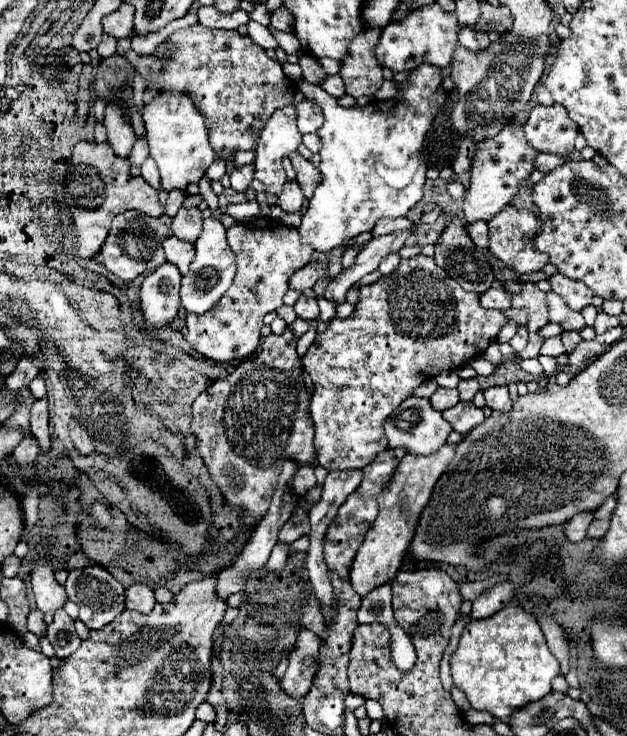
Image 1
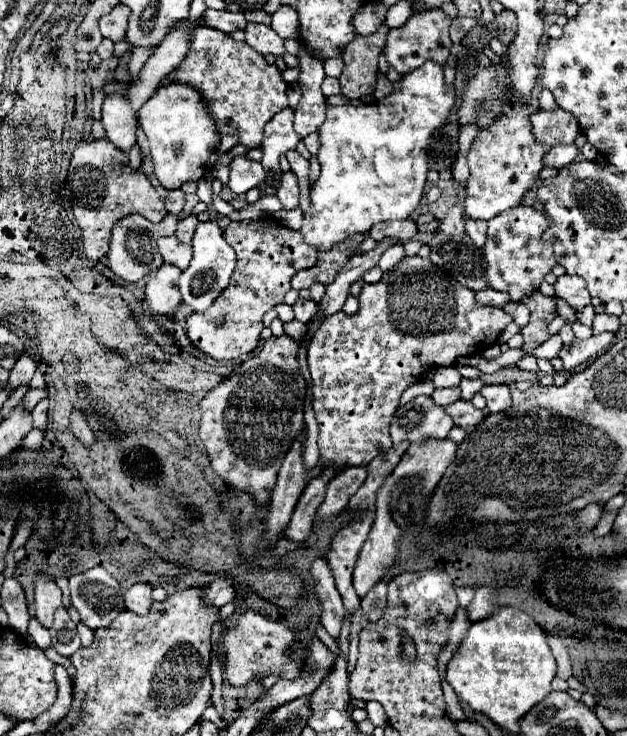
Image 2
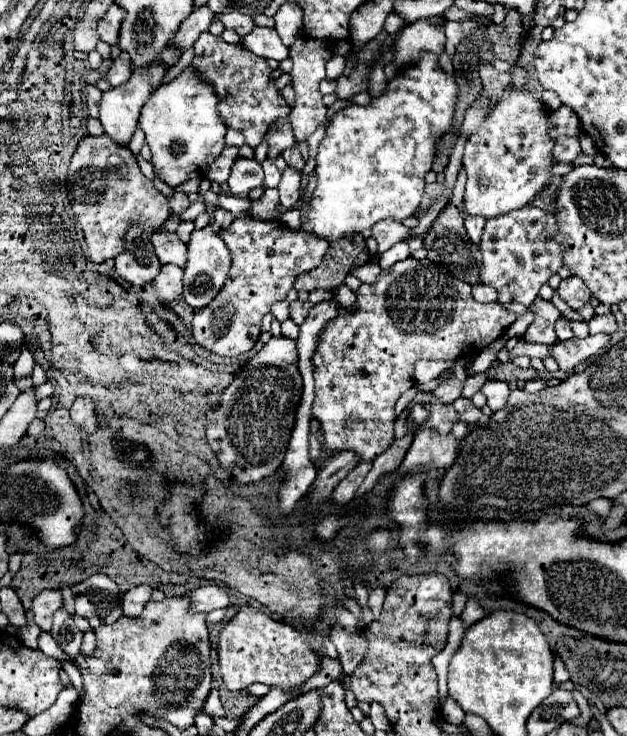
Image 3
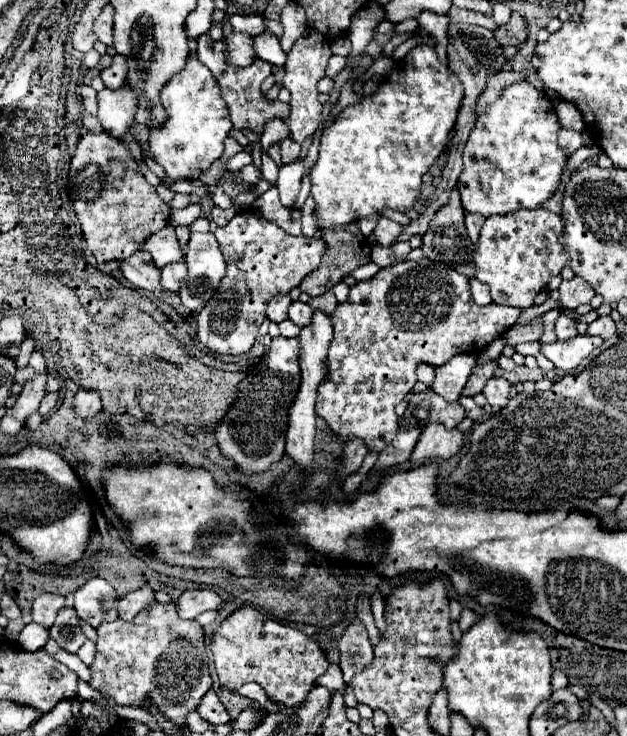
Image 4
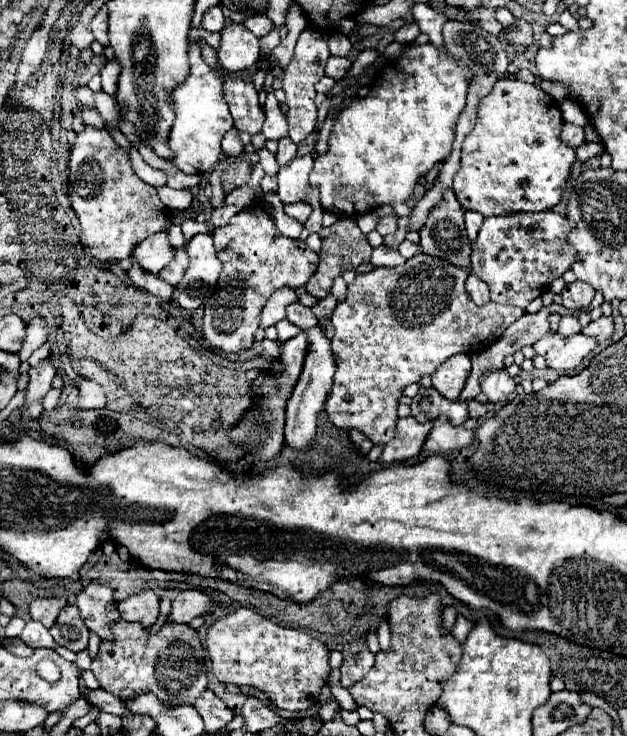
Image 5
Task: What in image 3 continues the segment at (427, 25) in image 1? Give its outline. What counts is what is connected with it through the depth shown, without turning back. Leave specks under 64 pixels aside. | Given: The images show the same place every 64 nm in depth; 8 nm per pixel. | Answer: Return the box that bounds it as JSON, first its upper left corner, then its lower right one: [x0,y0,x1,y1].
[394,18,444,66]

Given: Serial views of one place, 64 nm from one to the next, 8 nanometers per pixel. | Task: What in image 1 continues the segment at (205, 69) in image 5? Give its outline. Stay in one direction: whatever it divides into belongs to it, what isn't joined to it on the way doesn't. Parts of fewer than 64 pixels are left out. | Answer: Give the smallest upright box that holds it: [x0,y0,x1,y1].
[142,90,216,192]

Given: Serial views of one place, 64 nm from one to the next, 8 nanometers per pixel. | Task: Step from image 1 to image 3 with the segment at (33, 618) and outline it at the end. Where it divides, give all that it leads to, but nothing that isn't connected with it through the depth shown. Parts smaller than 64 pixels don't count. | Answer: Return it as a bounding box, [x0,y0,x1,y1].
[38,632,76,662]

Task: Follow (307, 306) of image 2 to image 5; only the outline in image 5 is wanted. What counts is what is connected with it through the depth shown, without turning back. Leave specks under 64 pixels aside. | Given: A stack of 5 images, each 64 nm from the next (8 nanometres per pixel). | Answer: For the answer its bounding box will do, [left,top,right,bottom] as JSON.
[286,302,318,330]

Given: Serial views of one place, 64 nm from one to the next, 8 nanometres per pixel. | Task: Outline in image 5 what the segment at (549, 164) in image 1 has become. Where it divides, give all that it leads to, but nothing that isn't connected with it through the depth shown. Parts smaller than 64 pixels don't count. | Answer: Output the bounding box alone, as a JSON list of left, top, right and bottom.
[562,122,584,148]

